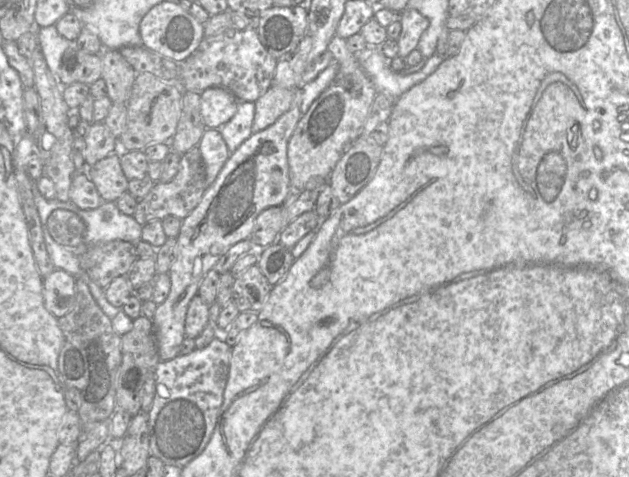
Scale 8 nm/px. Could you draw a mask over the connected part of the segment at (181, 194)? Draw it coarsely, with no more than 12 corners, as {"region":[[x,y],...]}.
{"region":[[198,146],[181,156],[168,182],[138,199],[133,218],[144,226],[183,220],[207,189]]}

